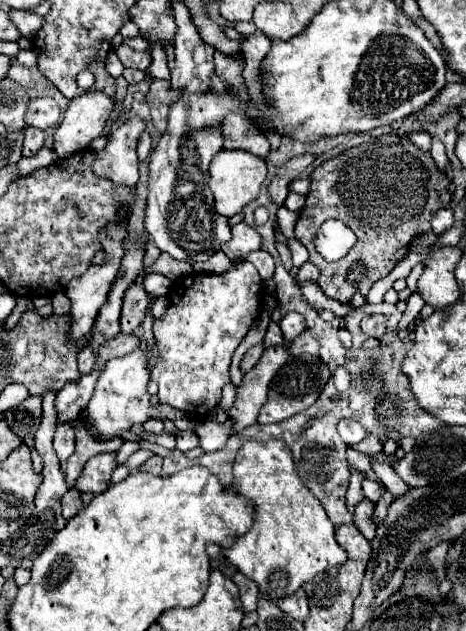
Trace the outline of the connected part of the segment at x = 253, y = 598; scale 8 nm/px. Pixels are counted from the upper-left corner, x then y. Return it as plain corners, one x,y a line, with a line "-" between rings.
241,573
233,575
233,583
239,587
241,593
241,603
243,603
243,613
251,613
257,607
257,599
259,599
259,589
255,585
255,581
245,579

